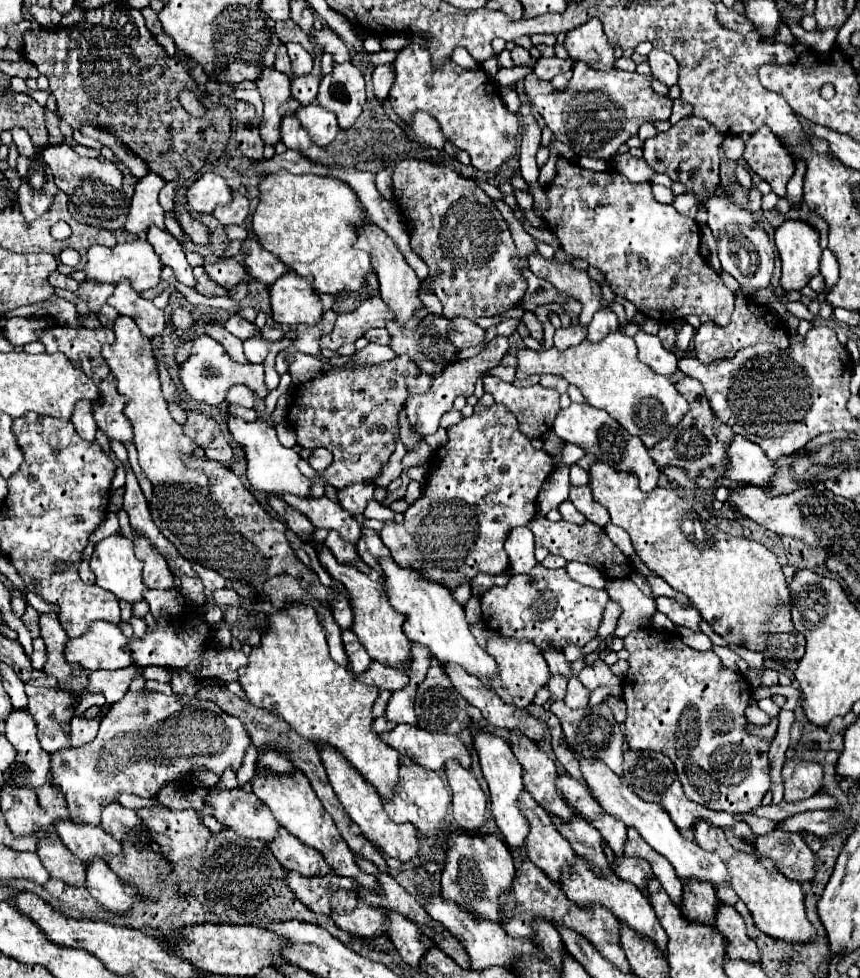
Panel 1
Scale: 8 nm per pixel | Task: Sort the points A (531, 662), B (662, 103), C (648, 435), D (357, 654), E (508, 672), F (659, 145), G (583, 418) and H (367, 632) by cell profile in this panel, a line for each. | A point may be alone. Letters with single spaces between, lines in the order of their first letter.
A E
B
C
D
F
G
H

